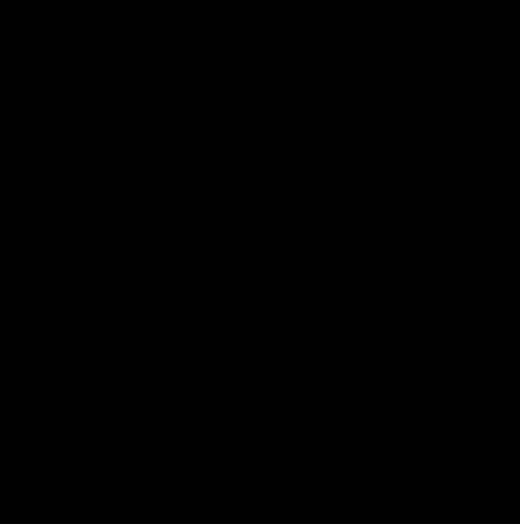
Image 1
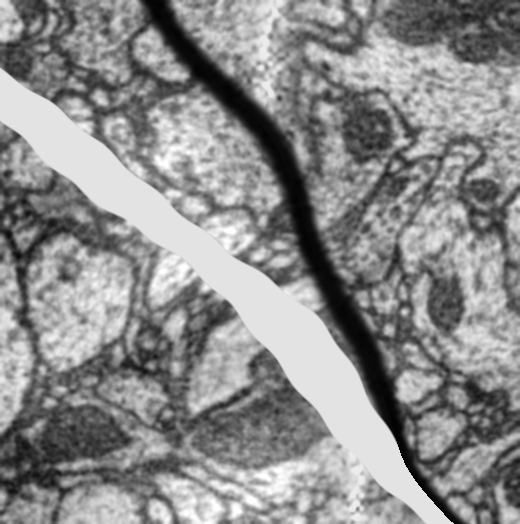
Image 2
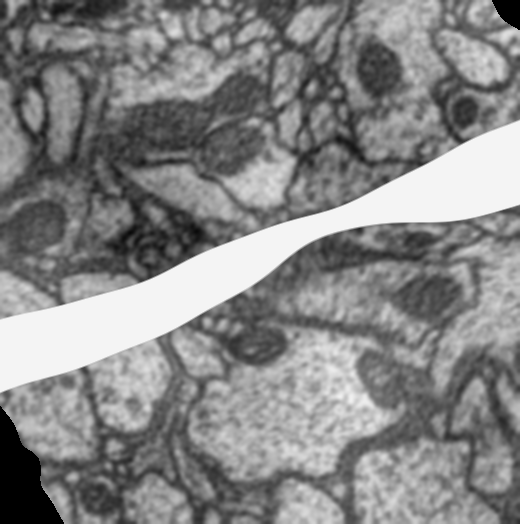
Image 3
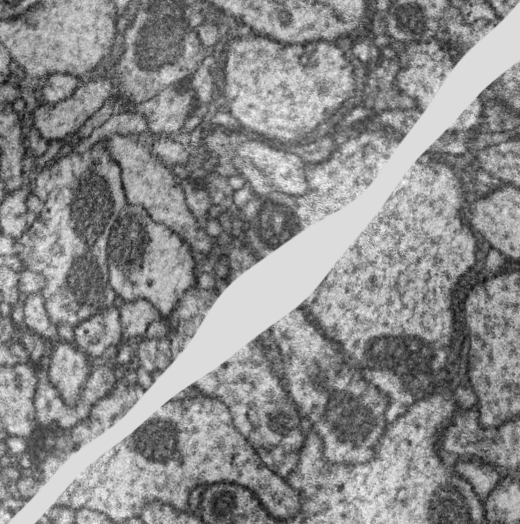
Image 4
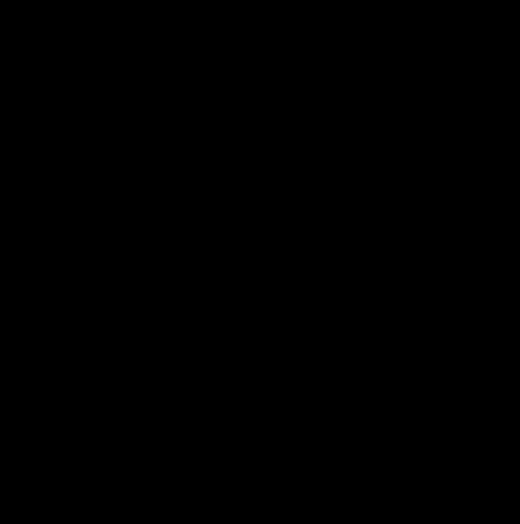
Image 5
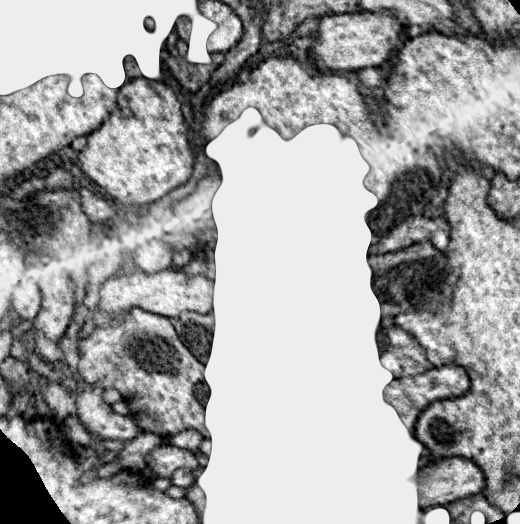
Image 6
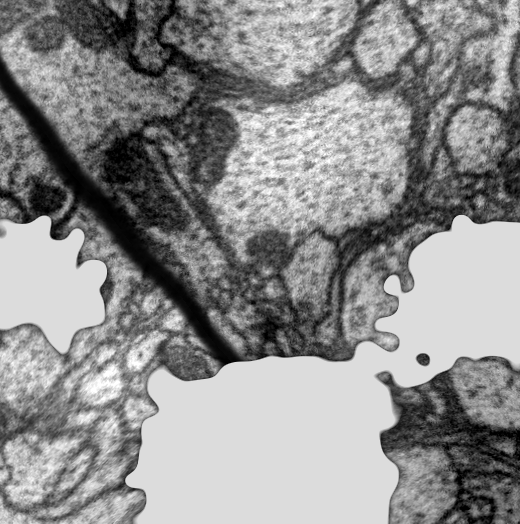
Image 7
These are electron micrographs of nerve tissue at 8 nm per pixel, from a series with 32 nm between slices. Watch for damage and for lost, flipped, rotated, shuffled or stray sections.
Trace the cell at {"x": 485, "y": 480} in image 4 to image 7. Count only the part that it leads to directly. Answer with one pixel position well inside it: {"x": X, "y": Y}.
{"x": 119, "y": 3}

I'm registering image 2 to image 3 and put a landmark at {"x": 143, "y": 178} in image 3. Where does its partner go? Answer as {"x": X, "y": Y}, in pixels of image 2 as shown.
{"x": 196, "y": 406}

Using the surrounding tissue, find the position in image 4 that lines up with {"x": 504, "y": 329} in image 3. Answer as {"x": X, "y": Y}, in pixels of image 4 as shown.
{"x": 417, "y": 480}

